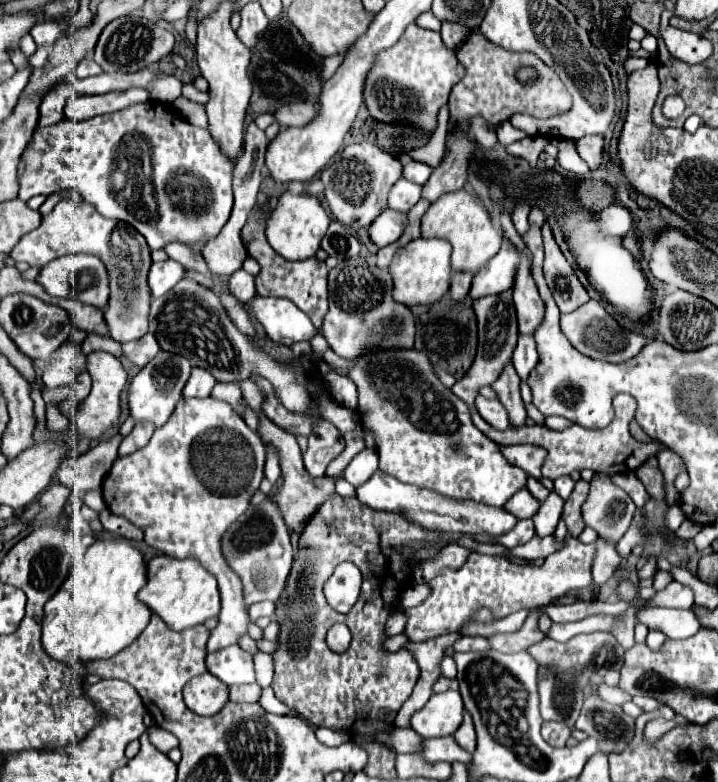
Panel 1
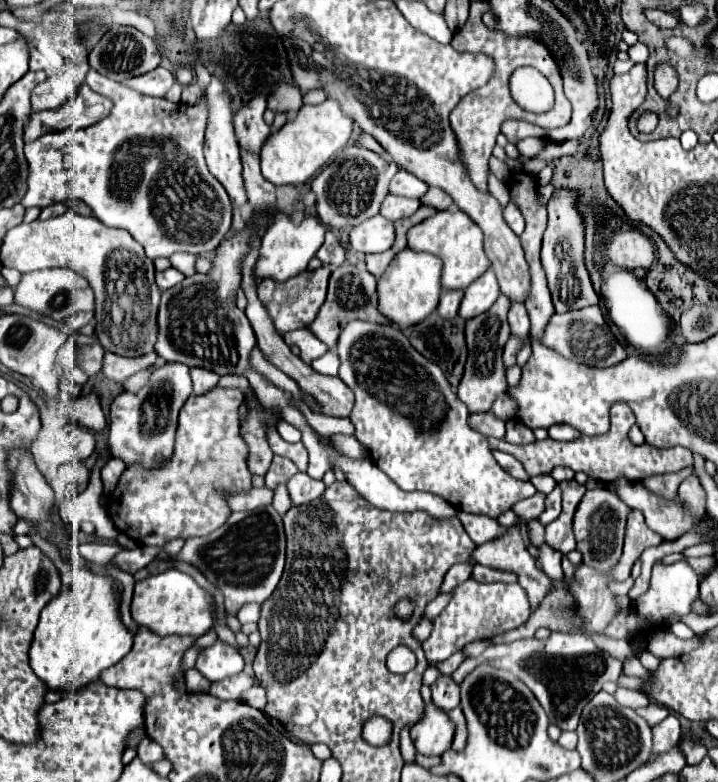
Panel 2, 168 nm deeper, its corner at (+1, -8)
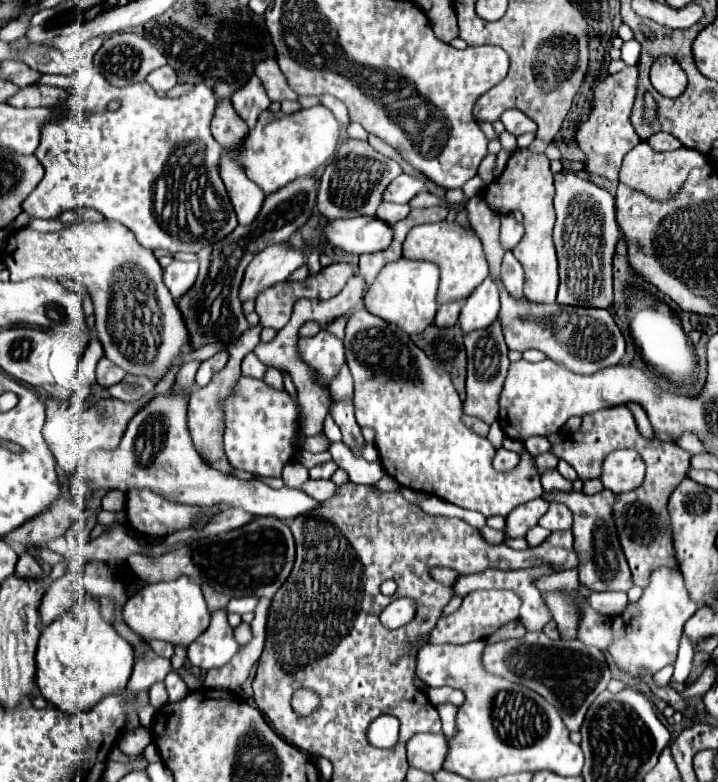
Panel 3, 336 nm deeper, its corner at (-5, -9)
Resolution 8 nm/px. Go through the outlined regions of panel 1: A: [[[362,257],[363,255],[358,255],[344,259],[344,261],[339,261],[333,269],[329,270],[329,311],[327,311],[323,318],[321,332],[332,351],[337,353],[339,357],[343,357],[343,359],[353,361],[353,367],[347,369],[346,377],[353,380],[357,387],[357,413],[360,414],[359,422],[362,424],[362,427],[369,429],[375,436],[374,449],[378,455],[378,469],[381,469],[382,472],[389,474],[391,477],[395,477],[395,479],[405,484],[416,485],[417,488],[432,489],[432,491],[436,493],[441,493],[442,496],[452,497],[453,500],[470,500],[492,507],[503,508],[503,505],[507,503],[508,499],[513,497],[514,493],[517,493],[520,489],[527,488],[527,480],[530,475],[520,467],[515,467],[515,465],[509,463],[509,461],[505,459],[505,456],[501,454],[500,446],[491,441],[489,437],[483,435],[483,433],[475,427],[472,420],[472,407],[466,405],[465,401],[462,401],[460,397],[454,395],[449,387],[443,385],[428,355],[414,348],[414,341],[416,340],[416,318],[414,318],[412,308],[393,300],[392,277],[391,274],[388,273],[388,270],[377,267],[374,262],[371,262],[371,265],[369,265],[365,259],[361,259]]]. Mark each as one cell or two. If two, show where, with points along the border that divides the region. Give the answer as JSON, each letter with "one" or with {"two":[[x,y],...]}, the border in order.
{"A":{"two":[[413,348],[378,347],[375,350],[366,350],[352,360]]}}

